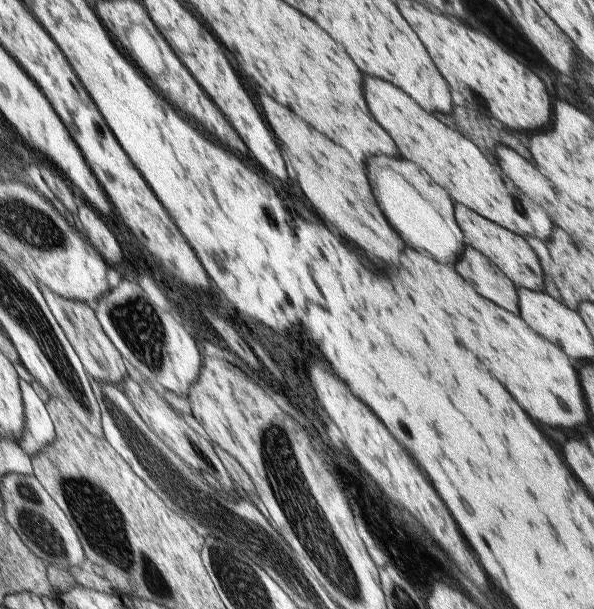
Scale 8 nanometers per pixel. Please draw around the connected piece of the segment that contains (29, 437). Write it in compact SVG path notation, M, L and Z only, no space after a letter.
M18 379L20 393L22 393L22 403L24 403L24 431L20 439L22 451L32 457L38 453L42 447L54 441L54 425L50 421L50 415L46 411L46 405L36 397L32 387Z

